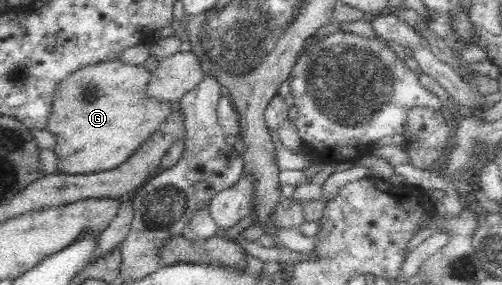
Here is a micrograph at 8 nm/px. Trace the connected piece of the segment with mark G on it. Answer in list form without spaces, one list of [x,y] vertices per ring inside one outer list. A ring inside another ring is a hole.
[[[118,59],[86,64],[76,68],[58,83],[47,129],[54,135],[54,152],[64,174],[90,174],[112,170],[126,162],[138,150],[166,117],[173,111],[172,103],[148,96],[147,86],[152,78],[143,64],[126,64]]]

